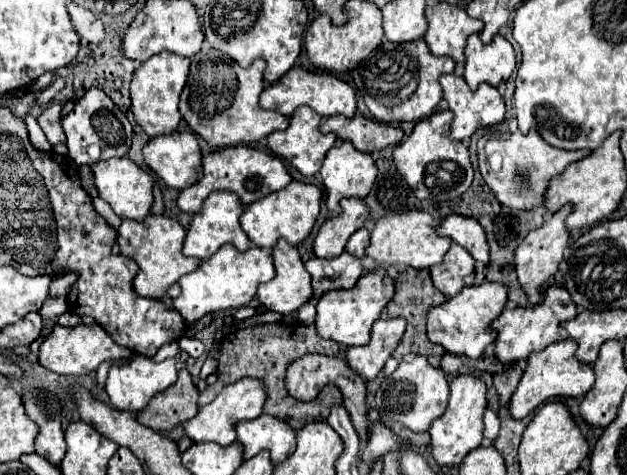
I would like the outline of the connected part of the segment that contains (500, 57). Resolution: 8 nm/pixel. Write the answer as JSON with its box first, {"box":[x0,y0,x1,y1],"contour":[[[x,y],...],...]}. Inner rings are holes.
{"box":[464,34,516,90],"contour":[[[470,34],[464,54],[464,78],[472,90],[476,90],[482,82],[492,86],[506,82],[516,66],[516,52],[500,34],[496,34],[490,44],[482,44],[478,34]]]}

